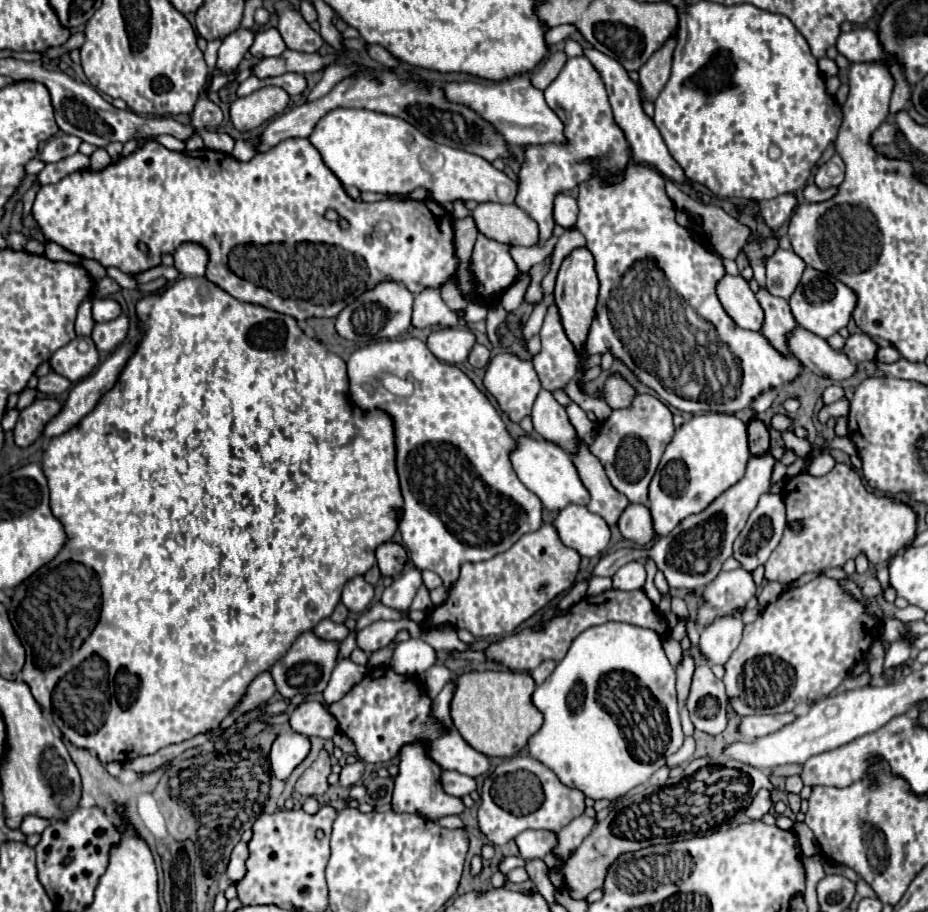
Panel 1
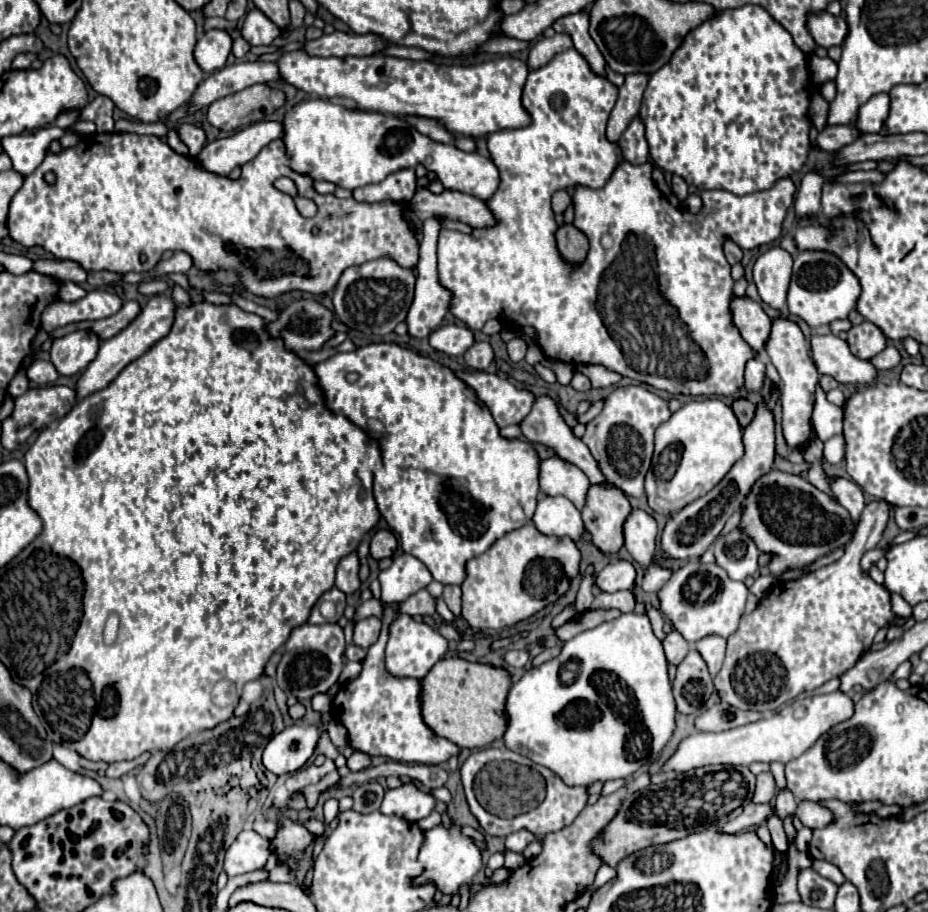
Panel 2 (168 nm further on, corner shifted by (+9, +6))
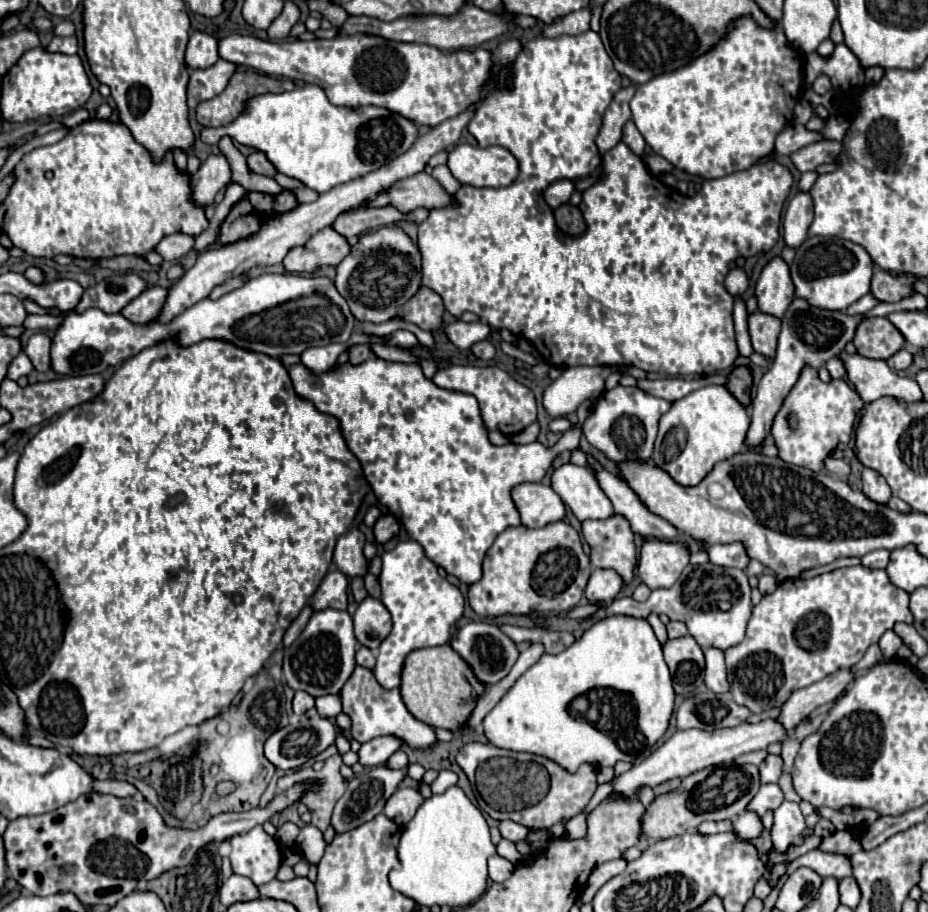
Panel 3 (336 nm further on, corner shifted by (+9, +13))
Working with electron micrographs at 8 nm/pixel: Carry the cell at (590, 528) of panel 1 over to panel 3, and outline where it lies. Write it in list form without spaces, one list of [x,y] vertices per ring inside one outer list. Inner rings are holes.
[[[525,482],[515,486],[511,498],[521,514],[521,524],[527,528],[543,528],[565,516],[565,504],[551,486]]]

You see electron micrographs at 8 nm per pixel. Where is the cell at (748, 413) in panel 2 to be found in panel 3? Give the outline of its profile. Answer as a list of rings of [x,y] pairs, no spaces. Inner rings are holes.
[[[737,366],[729,372],[727,376],[727,382],[725,386],[729,388],[729,392],[743,404],[743,406],[749,406],[751,398],[751,384],[753,384],[753,378],[751,378],[751,370],[749,366]]]

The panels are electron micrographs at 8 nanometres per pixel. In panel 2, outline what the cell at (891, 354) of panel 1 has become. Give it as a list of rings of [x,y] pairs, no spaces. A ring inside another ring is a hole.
[[[887,345],[881,353],[877,353],[877,355],[871,359],[871,365],[877,367],[877,369],[891,369],[891,367],[895,367],[899,361],[901,361],[901,355],[899,355],[899,351],[895,349],[895,345]]]

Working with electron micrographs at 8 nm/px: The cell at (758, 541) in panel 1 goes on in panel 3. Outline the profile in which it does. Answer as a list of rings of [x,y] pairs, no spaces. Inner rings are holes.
[[[713,544],[709,546],[709,560],[715,566],[733,566],[733,568],[745,568],[749,562],[749,556],[741,544]]]

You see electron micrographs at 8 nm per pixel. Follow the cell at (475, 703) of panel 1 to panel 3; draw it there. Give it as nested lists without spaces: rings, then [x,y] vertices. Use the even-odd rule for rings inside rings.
[[[443,644],[443,646],[413,650],[405,658],[399,690],[407,710],[415,718],[419,718],[421,722],[433,728],[457,730],[467,722],[471,710],[475,708],[475,700],[483,694],[485,688],[473,676],[465,660],[449,644]],[[469,694],[471,694],[471,702],[469,702]]]

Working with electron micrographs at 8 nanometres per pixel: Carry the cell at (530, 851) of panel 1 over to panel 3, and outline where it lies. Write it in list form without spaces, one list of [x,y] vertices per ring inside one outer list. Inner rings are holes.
[[[503,820],[503,822],[499,822],[499,832],[501,832],[503,838],[507,838],[511,842],[519,842],[519,840],[527,838],[529,828],[525,828],[525,826],[521,826],[513,820]]]

